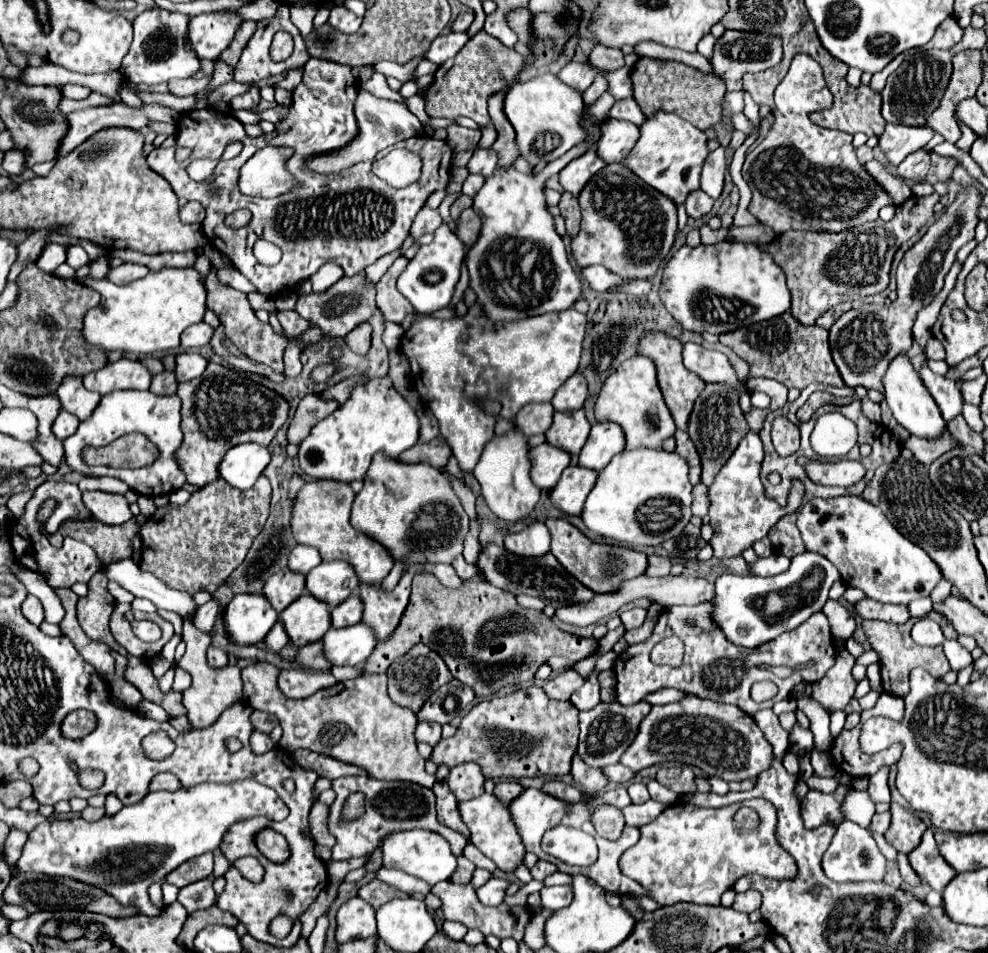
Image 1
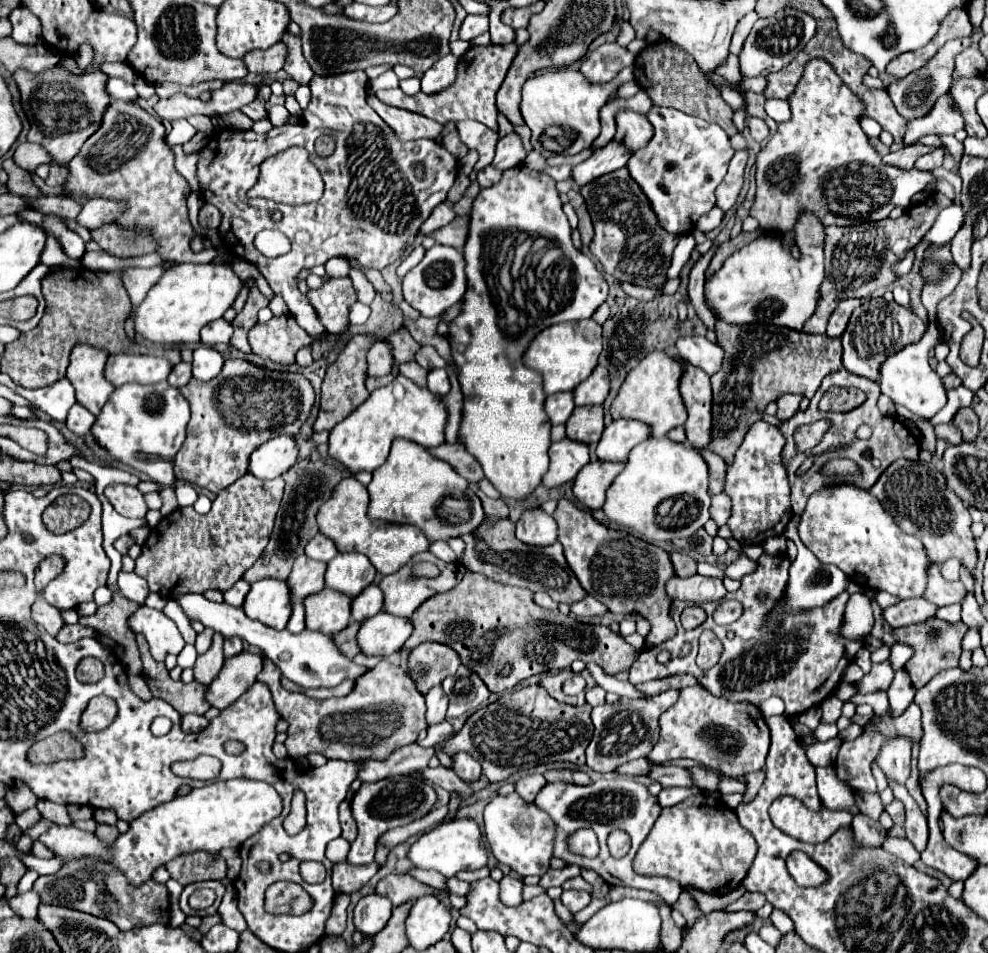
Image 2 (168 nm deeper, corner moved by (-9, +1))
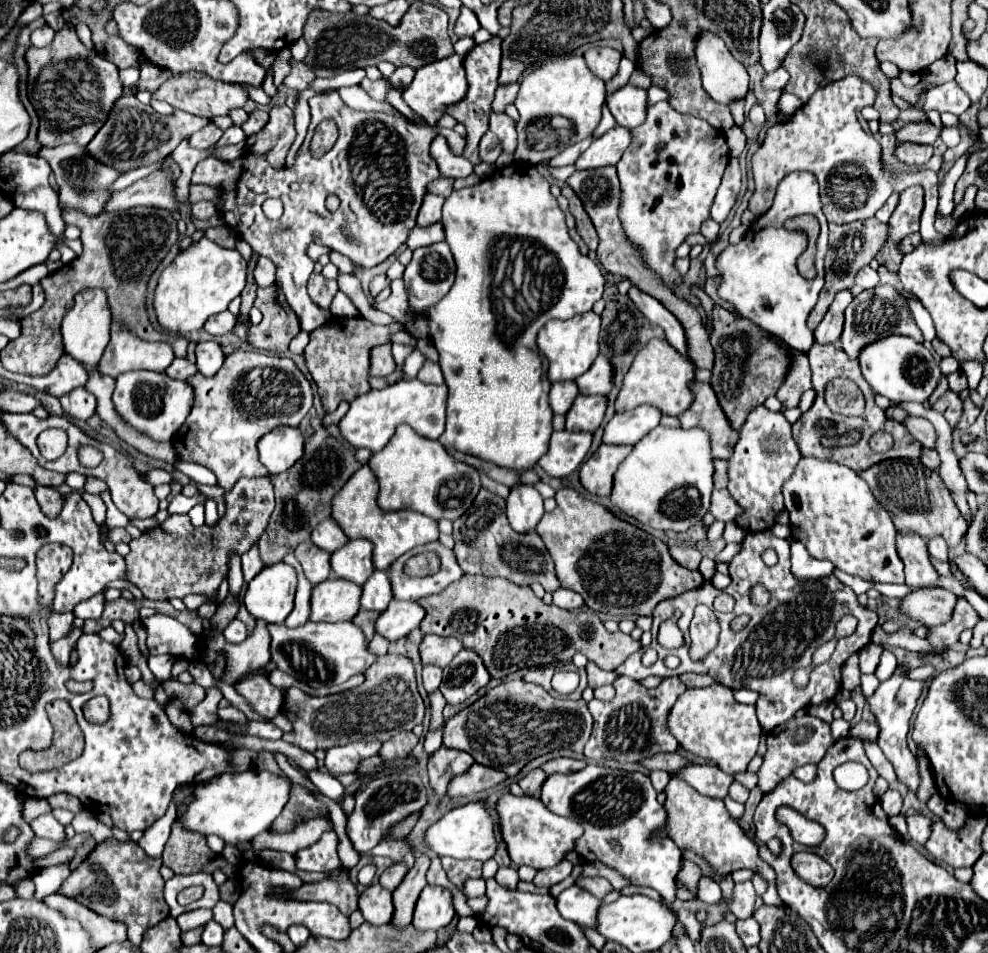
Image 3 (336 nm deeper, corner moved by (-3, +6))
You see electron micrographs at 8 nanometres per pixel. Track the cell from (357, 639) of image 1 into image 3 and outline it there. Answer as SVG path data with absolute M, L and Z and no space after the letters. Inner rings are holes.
M392 600L390 606L376 620L376 632L388 640L398 640L416 630L426 616L426 610L418 602Z

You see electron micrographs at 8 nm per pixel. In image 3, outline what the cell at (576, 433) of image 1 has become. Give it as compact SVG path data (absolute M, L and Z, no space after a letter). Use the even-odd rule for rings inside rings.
M578 396L574 406L566 414L566 430L594 432L606 412L606 396Z

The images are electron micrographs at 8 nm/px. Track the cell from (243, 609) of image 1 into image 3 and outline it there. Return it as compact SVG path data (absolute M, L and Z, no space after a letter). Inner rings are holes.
M284 562L266 566L254 580L250 580L244 604L254 618L270 624L282 624L292 612L294 594L298 586L296 570Z

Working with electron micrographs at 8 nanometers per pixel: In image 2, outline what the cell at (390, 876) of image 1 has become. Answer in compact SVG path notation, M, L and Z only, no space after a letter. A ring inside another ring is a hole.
M446 879L446 889L448 893L456 893L456 895L466 895L468 891L468 883L466 881L460 881L460 879Z

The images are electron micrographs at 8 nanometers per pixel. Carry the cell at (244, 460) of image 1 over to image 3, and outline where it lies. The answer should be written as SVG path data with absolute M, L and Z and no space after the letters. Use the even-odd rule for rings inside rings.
M280 426L260 438L260 462L268 468L268 474L280 474L292 468L304 454L304 436L300 428Z

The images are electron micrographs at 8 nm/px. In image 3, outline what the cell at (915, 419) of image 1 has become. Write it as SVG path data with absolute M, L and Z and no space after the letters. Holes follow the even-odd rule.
M888 336L864 346L858 362L870 388L890 402L926 402L936 388L938 378L942 378L940 366L930 350L908 336Z

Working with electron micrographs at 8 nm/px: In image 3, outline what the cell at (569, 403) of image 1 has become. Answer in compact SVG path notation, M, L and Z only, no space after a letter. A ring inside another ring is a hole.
M598 354L590 370L586 370L578 380L582 394L608 394L612 390L612 364L604 354Z

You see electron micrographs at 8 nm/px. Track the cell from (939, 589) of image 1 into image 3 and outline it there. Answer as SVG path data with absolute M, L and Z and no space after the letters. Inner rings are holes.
M936 536L928 542L928 552L938 558L938 560L948 560L948 544L944 542L944 538Z

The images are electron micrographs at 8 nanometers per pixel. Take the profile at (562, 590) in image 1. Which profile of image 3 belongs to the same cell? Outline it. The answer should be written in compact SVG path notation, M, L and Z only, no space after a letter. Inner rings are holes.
M486 488L478 492L472 506L454 522L454 542L454 554L464 574L500 576L518 586L530 586L532 582L538 582L546 592L560 588L552 558L548 558L548 552L544 550L544 542L534 530L524 534L512 530L506 518L504 498Z

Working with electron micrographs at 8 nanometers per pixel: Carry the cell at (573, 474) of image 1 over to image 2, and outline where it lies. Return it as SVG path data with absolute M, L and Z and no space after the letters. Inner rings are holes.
M604 461L588 463L574 479L574 487L572 487L574 497L590 511L600 509L606 489L614 481L614 477L622 471L622 467L624 463L604 463Z

